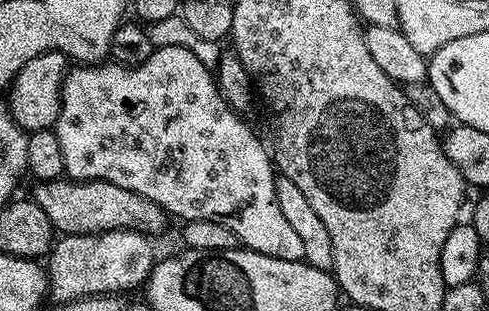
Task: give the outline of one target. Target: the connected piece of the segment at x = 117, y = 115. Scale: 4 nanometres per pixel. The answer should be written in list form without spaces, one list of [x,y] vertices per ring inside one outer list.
[[[162,47],[162,48],[156,48],[156,49],[153,49],[153,52],[152,52],[152,54],[151,54],[151,55],[150,55],[150,57],[148,57],[148,59],[146,59],[146,61],[145,61],[145,62],[143,62],[143,63],[142,63],[142,64],[138,64],[138,65],[137,65],[137,66],[121,66],[121,65],[120,65],[120,63],[119,63],[119,62],[117,62],[117,61],[115,61],[115,60],[105,60],[105,61],[103,61],[103,62],[101,62],[101,63],[99,63],[99,64],[76,64],[76,65],[73,65],[73,66],[72,66],[72,67],[71,67],[71,69],[69,69],[69,71],[68,71],[68,73],[67,73],[67,74],[65,74],[65,76],[64,76],[64,87],[63,87],[63,88],[62,88],[62,104],[61,104],[61,105],[60,105],[60,115],[59,115],[59,116],[58,116],[58,120],[57,120],[57,121],[56,121],[56,124],[55,124],[55,127],[54,127],[54,129],[55,129],[55,131],[56,131],[56,135],[57,135],[57,136],[58,136],[58,142],[59,142],[59,143],[60,143],[60,144],[62,144],[62,156],[63,156],[63,157],[65,157],[65,159],[66,159],[66,164],[65,164],[65,165],[64,165],[64,172],[65,172],[65,175],[67,175],[67,177],[69,177],[69,178],[71,178],[71,179],[73,179],[73,180],[75,180],[75,181],[77,181],[77,182],[109,182],[109,183],[110,183],[110,184],[118,184],[118,188],[130,188],[130,192],[138,192],[138,193],[139,193],[139,194],[141,194],[141,195],[142,195],[142,196],[146,196],[146,197],[147,197],[147,198],[149,198],[149,199],[150,199],[150,200],[154,200],[154,204],[158,204],[158,205],[159,205],[159,206],[161,206],[161,208],[162,208],[162,209],[163,209],[163,210],[164,210],[164,213],[165,213],[165,215],[168,215],[168,216],[171,216],[171,217],[172,217],[172,214],[173,214],[173,216],[174,216],[174,217],[176,217],[176,218],[180,218],[180,219],[179,219],[179,220],[183,220],[183,221],[184,221],[184,222],[193,222],[193,221],[194,221],[194,220],[214,220],[214,221],[215,221],[215,222],[217,222],[217,223],[218,223],[218,224],[226,224],[226,228],[230,228],[230,232],[234,232],[234,233],[235,233],[235,234],[236,234],[236,240],[237,240],[237,243],[239,243],[239,245],[240,245],[240,246],[241,246],[241,247],[244,247],[244,248],[247,248],[247,249],[250,249],[250,250],[253,250],[253,251],[254,251],[254,252],[262,252],[262,253],[263,253],[263,254],[265,254],[265,255],[266,255],[266,256],[274,256],[274,257],[275,257],[275,258],[277,258],[277,259],[278,259],[278,260],[294,260],[294,261],[295,261],[295,262],[299,262],[299,261],[301,261],[301,259],[303,259],[303,257],[304,257],[304,253],[303,253],[303,252],[302,252],[302,240],[301,240],[301,239],[300,239],[300,238],[299,238],[299,237],[298,237],[298,235],[296,235],[296,234],[295,234],[295,232],[294,232],[294,228],[290,228],[290,223],[288,223],[288,222],[287,222],[287,220],[286,220],[286,216],[282,216],[282,208],[278,208],[278,200],[277,200],[277,199],[276,199],[276,180],[277,180],[277,177],[278,177],[278,174],[277,174],[277,171],[276,171],[276,170],[275,170],[275,169],[274,169],[274,158],[273,158],[273,155],[272,155],[272,154],[271,154],[271,153],[270,153],[270,150],[269,150],[269,147],[268,147],[268,146],[267,146],[267,145],[266,145],[266,142],[265,142],[265,146],[266,146],[266,147],[264,147],[264,142],[263,142],[263,140],[262,140],[262,139],[260,139],[260,138],[259,138],[259,136],[258,136],[258,135],[256,135],[256,134],[255,134],[255,132],[254,132],[254,131],[252,131],[252,130],[251,130],[251,128],[250,128],[250,127],[248,127],[248,126],[247,126],[247,124],[246,124],[246,123],[244,123],[244,122],[243,122],[243,120],[242,120],[242,119],[240,119],[240,118],[243,118],[243,117],[241,117],[241,115],[240,115],[240,114],[239,114],[239,113],[237,113],[237,111],[235,111],[235,110],[233,110],[233,109],[232,109],[232,107],[231,107],[231,106],[230,106],[230,105],[229,105],[229,103],[228,103],[228,101],[227,101],[227,99],[225,99],[225,98],[224,98],[224,95],[223,95],[223,94],[222,94],[222,93],[221,93],[221,90],[220,90],[220,84],[219,84],[219,82],[217,82],[217,80],[216,80],[216,76],[215,76],[215,73],[213,73],[213,71],[212,71],[212,70],[211,70],[211,69],[208,69],[208,67],[207,67],[207,66],[205,66],[205,64],[202,64],[202,62],[201,62],[201,61],[200,61],[200,60],[198,60],[198,56],[196,56],[196,55],[195,55],[195,54],[194,54],[194,52],[192,52],[192,51],[188,51],[188,50],[187,50],[187,49],[186,49],[186,48],[184,48],[184,47]]]

